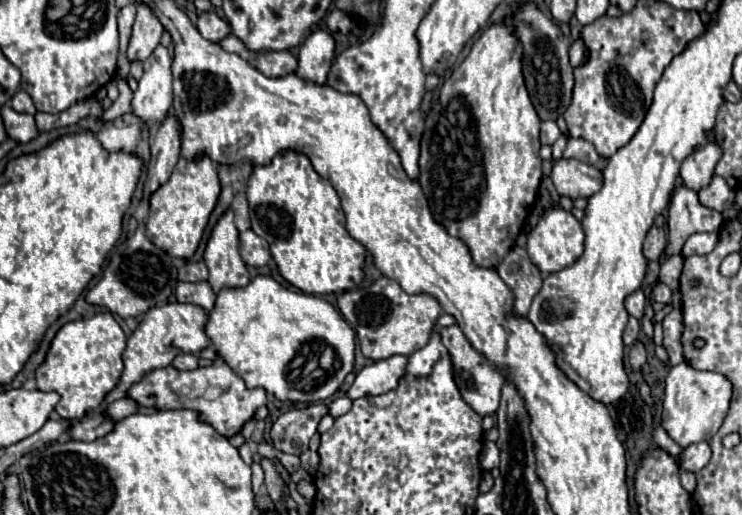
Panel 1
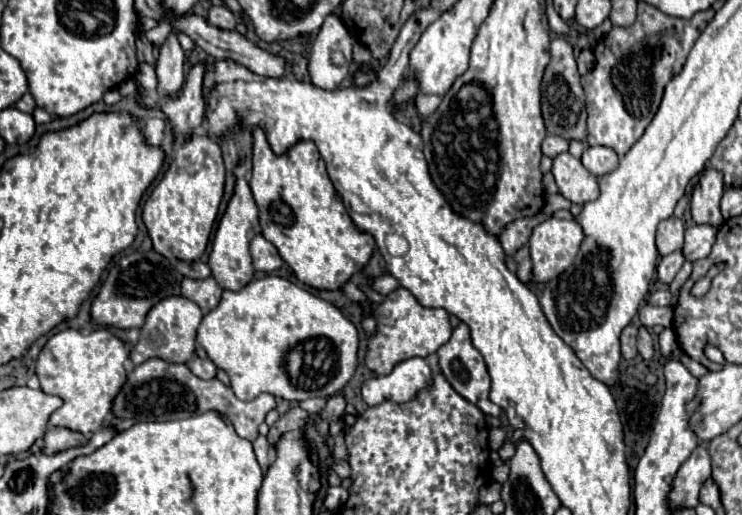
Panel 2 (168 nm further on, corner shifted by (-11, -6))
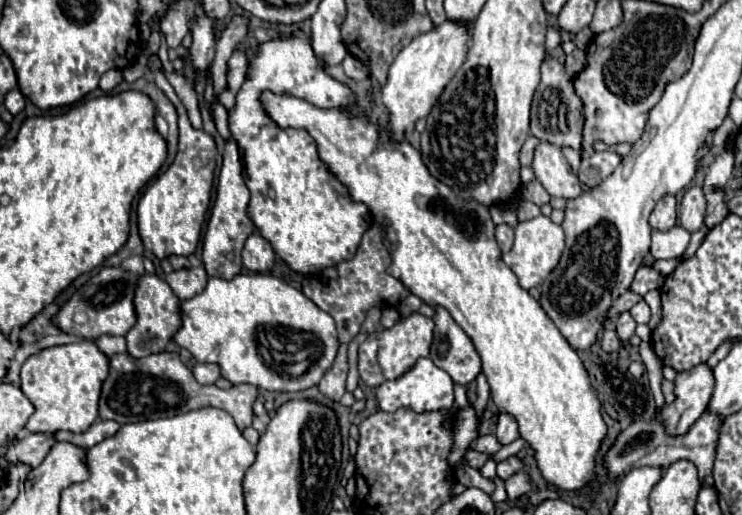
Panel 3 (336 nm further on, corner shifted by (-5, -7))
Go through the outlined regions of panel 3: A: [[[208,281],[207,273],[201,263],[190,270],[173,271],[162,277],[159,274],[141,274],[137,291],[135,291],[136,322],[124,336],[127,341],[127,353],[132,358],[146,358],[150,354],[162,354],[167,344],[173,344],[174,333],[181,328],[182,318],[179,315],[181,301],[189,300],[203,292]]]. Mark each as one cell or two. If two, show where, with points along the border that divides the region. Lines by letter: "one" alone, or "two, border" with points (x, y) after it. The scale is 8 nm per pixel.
A: two, border (161, 277), (170, 289), (180, 301)

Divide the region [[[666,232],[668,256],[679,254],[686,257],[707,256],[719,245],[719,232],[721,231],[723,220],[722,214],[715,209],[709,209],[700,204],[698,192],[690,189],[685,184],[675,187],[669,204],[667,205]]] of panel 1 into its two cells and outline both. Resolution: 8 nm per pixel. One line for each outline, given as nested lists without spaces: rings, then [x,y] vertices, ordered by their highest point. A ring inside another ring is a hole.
[[[685,184],[674,188],[666,209],[668,256],[680,255],[684,242],[694,233],[719,233],[725,222],[721,213],[701,205],[698,192]]]
[[[694,233],[684,242],[680,255],[684,259],[691,256],[707,256],[715,249],[716,245],[719,245],[719,233]]]

